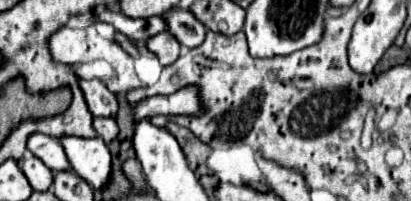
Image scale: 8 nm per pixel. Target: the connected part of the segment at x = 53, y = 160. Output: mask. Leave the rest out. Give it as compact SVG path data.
M32 134L28 138L28 150L38 156L52 172L66 172L70 170L68 156L64 154L64 146L58 138L46 134Z

